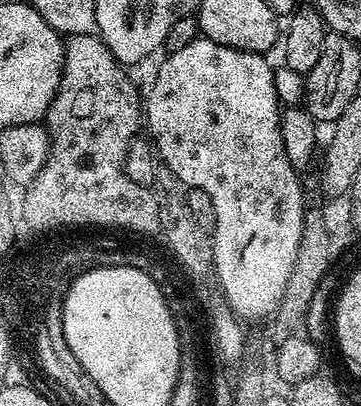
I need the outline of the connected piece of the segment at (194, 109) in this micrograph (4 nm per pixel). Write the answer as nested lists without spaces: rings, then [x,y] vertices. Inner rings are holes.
[[[198,38],[194,41],[190,41],[190,45],[186,45],[186,49],[178,49],[177,51],[171,52],[167,56],[165,63],[158,71],[158,75],[154,80],[153,88],[147,91],[146,99],[148,99],[148,107],[146,103],[146,131],[152,134],[152,139],[156,142],[156,149],[154,148],[155,154],[158,156],[159,162],[164,164],[173,171],[174,176],[181,179],[185,183],[186,187],[191,189],[197,187],[202,189],[202,193],[210,193],[210,201],[214,201],[214,217],[216,218],[216,225],[210,232],[212,247],[213,247],[213,268],[215,278],[220,278],[220,287],[224,290],[223,298],[231,308],[231,314],[235,316],[237,320],[246,321],[249,319],[250,322],[256,323],[259,319],[271,320],[275,316],[276,311],[280,307],[282,301],[282,293],[286,293],[286,281],[290,281],[290,273],[294,269],[294,261],[298,257],[298,245],[300,244],[300,238],[302,237],[302,229],[304,228],[304,212],[306,210],[306,203],[304,203],[304,191],[300,188],[301,176],[296,170],[290,165],[290,161],[286,157],[286,149],[282,145],[282,137],[280,136],[280,124],[278,122],[278,100],[276,97],[276,73],[273,64],[268,64],[263,54],[254,51],[239,51],[233,47],[227,47],[226,45],[218,45],[214,41],[210,41],[206,38]]]

